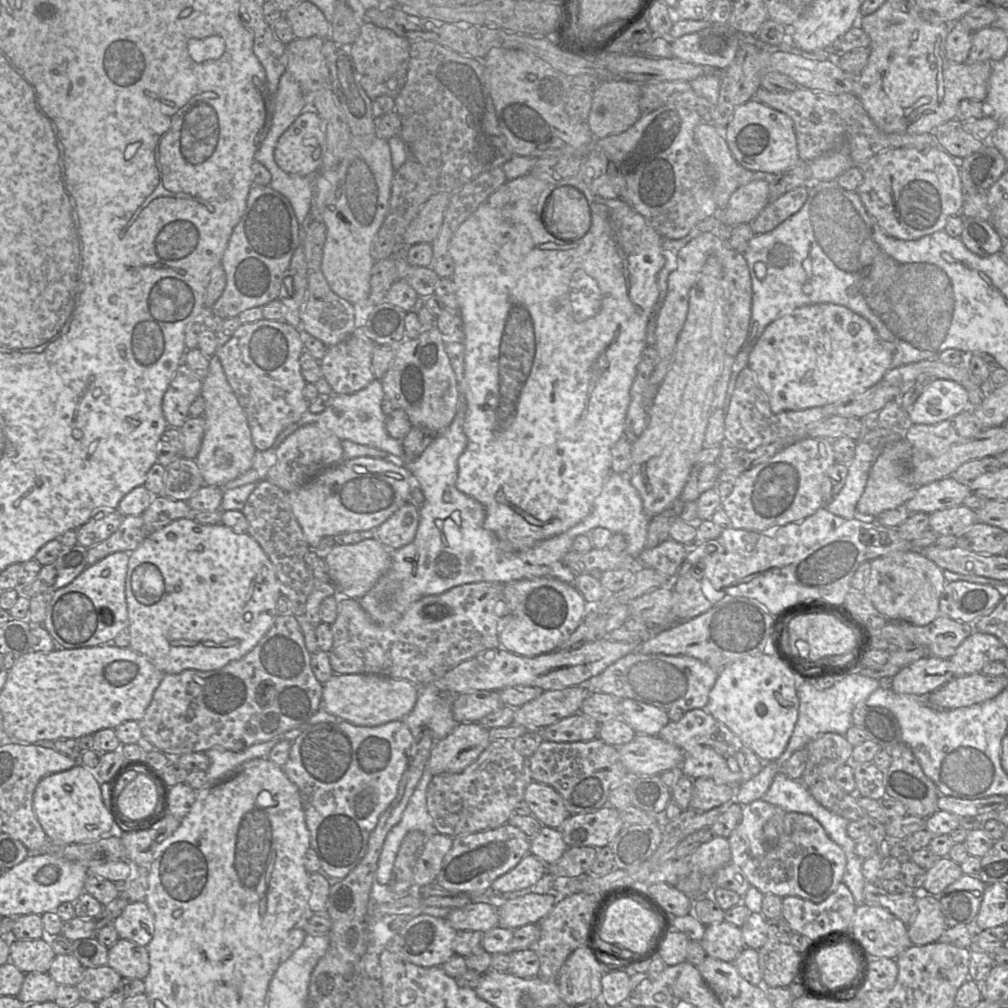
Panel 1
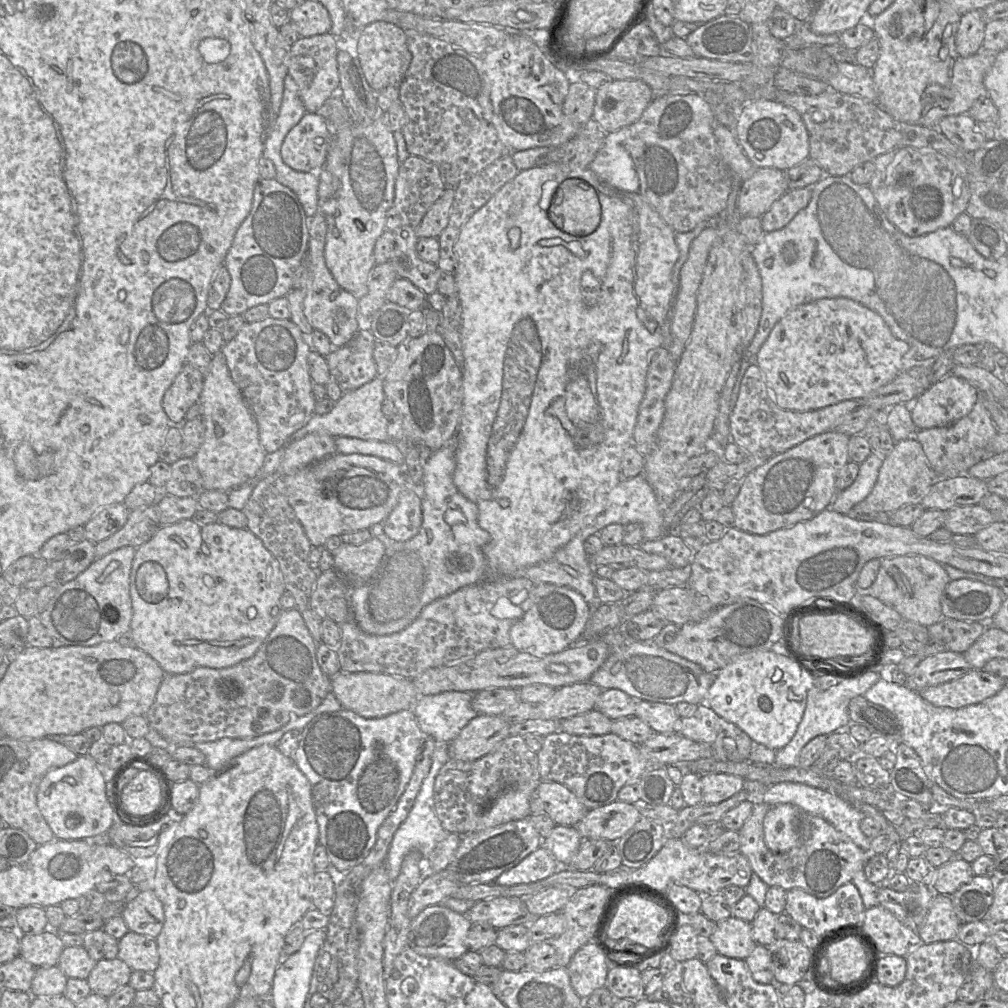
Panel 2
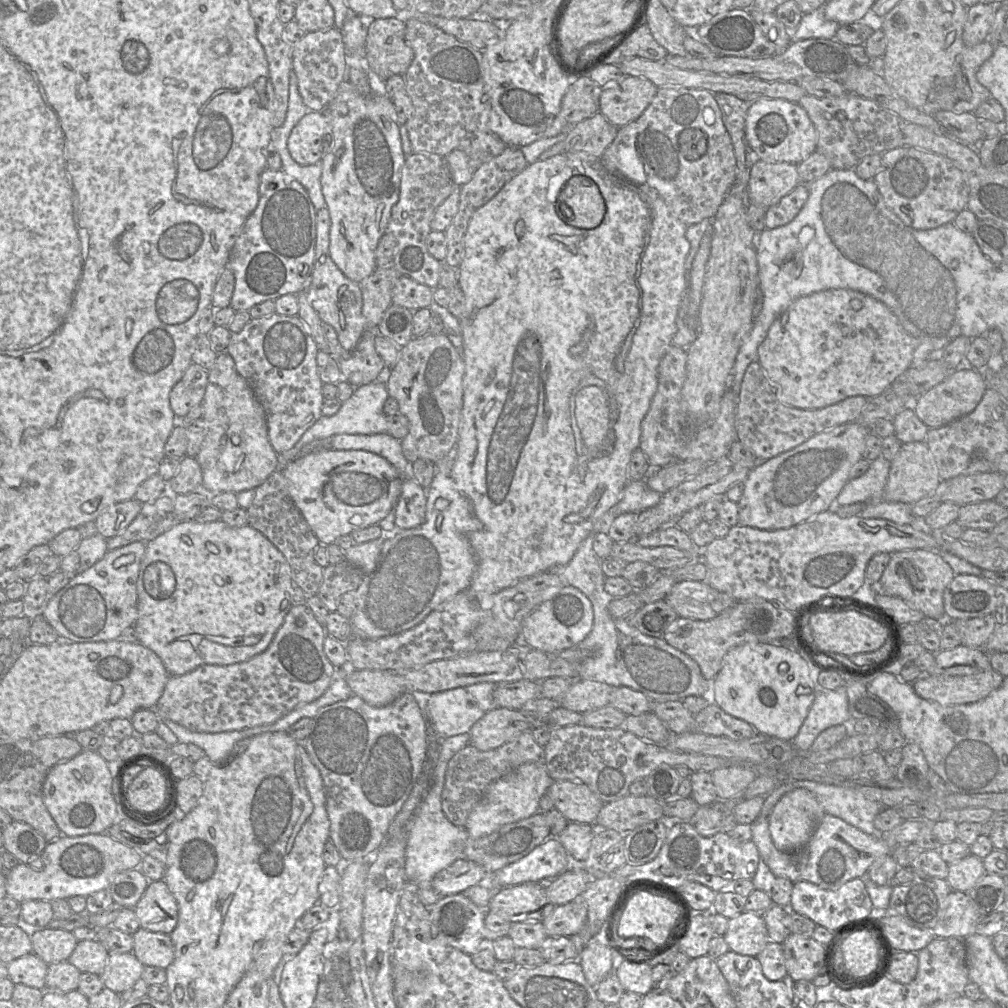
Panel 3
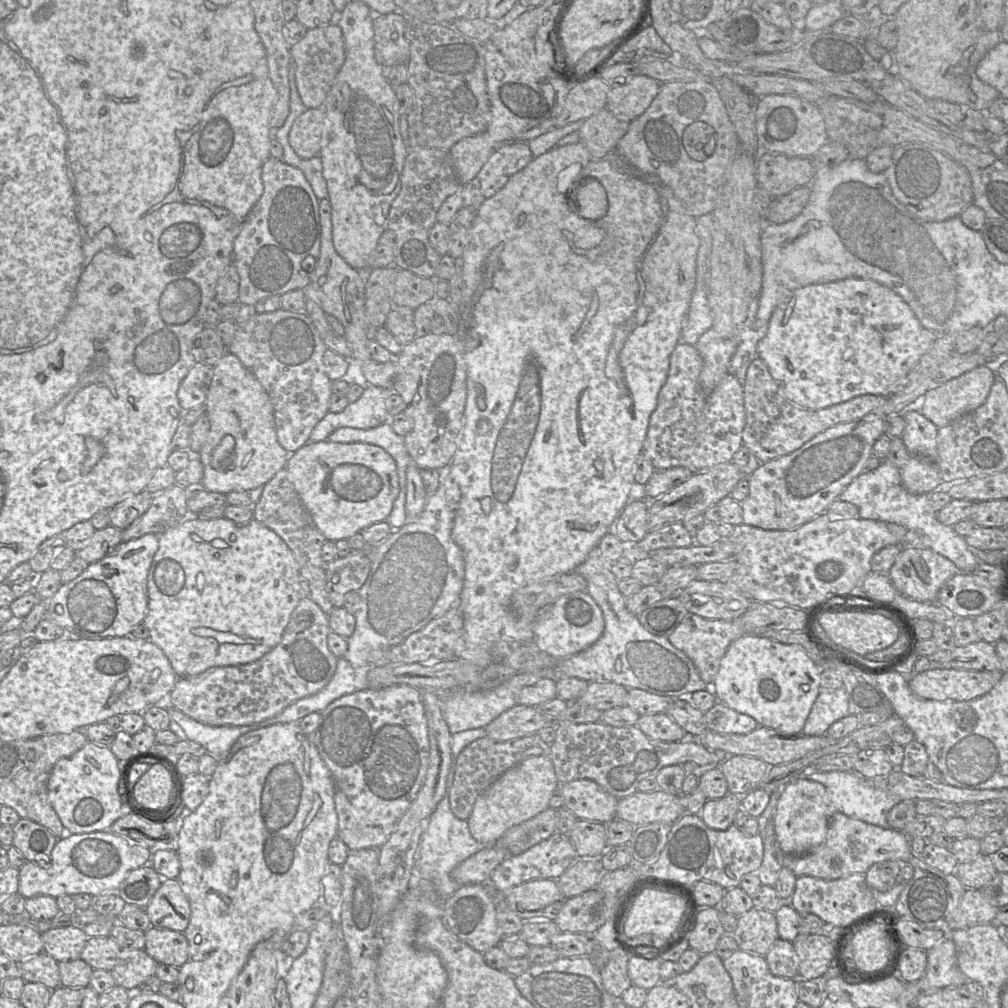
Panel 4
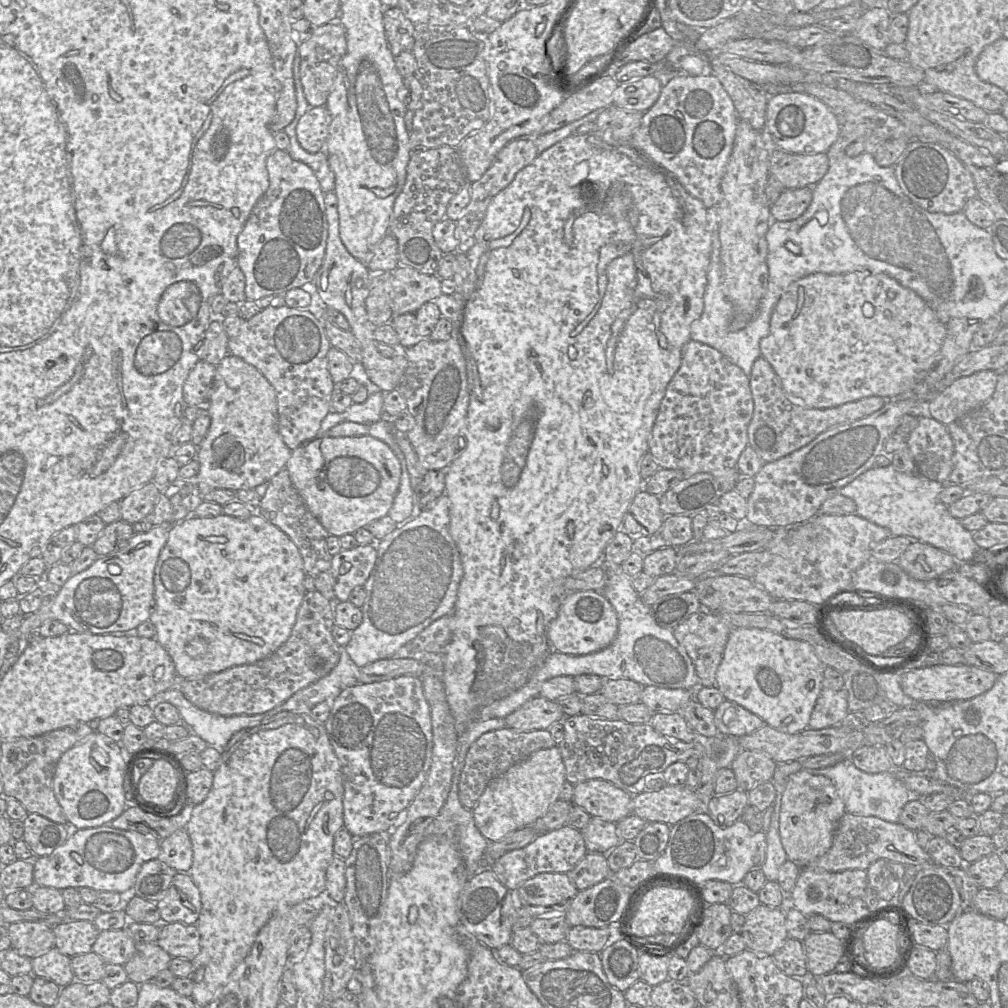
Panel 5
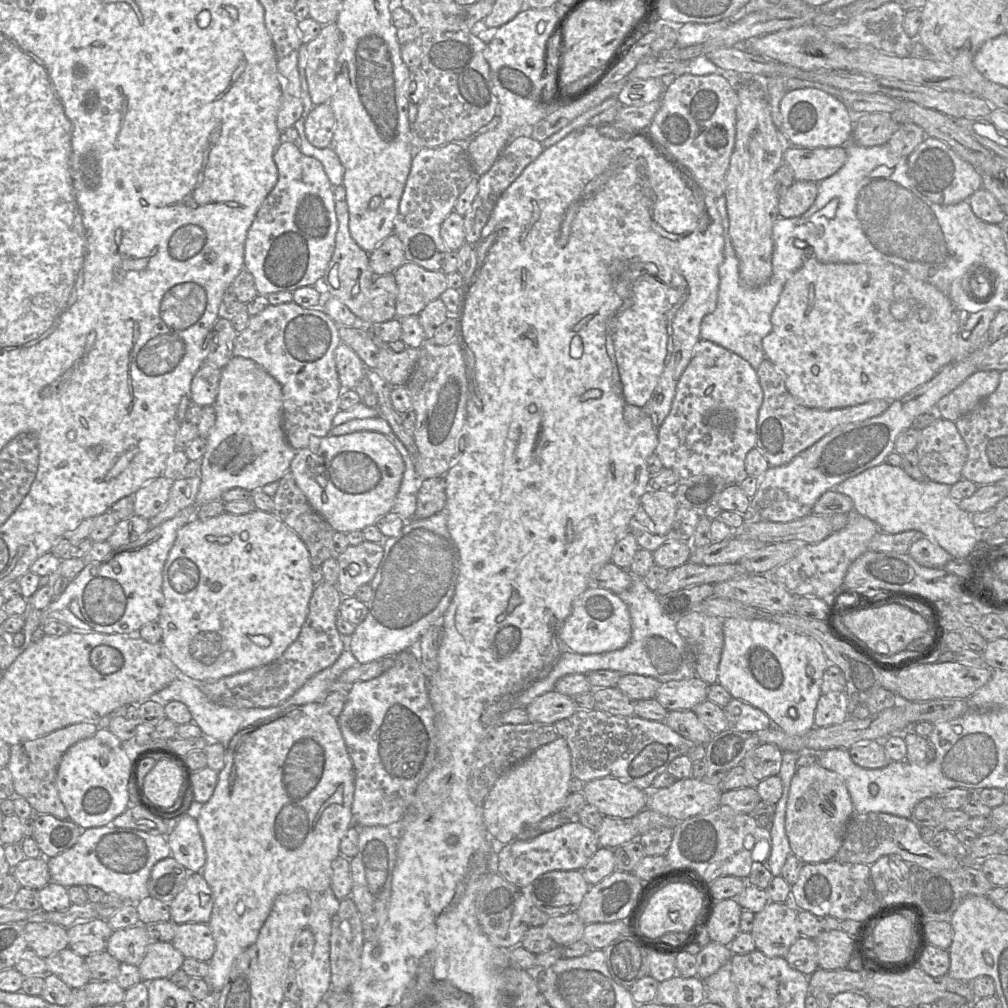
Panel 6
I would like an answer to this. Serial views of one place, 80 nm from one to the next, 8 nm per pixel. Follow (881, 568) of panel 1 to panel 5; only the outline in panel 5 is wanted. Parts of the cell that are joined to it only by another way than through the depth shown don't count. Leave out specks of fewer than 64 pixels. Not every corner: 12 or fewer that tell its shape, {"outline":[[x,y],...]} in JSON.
{"outline":[[910,544],[897,563],[912,578],[930,580],[957,560],[930,544]]}

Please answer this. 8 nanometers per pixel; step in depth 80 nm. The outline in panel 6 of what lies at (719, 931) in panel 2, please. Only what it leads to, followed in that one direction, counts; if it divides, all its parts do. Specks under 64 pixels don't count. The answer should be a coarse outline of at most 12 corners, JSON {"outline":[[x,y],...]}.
{"outline":[[769,902],[754,916],[756,950],[785,957],[801,936],[792,903]]}

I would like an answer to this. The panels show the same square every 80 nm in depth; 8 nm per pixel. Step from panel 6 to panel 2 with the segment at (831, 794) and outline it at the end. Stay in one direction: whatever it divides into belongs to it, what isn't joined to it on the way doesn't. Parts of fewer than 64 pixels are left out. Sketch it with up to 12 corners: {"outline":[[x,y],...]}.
{"outline":[[770,806],[764,841],[774,853],[799,843],[803,811]]}

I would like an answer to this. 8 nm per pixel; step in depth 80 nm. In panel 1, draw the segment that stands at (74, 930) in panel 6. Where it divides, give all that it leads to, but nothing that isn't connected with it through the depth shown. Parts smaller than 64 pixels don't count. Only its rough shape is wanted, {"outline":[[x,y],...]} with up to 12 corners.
{"outline":[[10,940],[9,962],[46,973],[56,954],[46,940]]}

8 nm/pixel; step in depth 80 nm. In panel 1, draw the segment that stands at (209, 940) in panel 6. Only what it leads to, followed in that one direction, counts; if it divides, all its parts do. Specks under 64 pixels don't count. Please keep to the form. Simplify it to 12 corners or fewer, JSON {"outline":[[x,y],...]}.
{"outline":[[119,938],[108,963],[122,978],[150,969],[146,946]]}

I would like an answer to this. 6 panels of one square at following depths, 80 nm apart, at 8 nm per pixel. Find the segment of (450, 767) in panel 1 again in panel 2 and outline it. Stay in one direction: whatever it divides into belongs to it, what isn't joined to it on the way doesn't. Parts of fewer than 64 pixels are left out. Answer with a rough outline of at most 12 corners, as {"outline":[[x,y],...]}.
{"outline":[[478,715],[448,743],[474,761],[510,736],[500,715]]}

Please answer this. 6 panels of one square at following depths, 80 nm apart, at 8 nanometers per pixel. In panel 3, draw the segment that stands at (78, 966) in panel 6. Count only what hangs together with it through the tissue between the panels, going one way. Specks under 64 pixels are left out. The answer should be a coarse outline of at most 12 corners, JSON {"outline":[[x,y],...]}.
{"outline":[[33,953],[7,963],[15,984],[45,989],[49,965]]}

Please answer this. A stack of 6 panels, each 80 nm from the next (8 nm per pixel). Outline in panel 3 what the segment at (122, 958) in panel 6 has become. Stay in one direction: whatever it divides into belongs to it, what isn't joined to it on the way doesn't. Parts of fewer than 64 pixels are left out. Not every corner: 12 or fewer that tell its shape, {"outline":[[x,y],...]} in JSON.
{"outline":[[97,940],[78,941],[67,961],[100,975],[109,956]]}

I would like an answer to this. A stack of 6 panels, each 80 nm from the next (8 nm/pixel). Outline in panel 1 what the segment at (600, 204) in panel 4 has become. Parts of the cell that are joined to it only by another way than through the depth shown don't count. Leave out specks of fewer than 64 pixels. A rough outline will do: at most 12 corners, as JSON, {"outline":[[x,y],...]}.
{"outline":[[556,189],[542,219],[558,239],[578,240],[591,226],[582,192]]}

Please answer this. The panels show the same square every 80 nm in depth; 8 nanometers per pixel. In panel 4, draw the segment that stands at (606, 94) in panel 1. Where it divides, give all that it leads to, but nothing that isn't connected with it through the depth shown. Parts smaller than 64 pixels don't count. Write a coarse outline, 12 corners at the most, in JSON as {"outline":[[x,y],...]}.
{"outline":[[645,75],[612,85],[606,108],[632,122],[658,95]]}

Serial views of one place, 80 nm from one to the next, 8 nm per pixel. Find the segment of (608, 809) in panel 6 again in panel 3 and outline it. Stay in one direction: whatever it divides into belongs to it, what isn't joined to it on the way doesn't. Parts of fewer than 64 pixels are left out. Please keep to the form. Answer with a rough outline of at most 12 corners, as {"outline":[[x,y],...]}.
{"outline":[[582,782],[546,795],[570,823],[593,825],[604,803]]}

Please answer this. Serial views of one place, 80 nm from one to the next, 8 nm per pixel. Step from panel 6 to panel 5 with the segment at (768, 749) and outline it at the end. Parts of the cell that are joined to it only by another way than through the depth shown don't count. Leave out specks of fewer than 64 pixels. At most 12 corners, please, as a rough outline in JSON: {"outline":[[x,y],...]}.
{"outline":[[759,750],[737,755],[731,768],[745,792],[771,781],[777,763]]}

